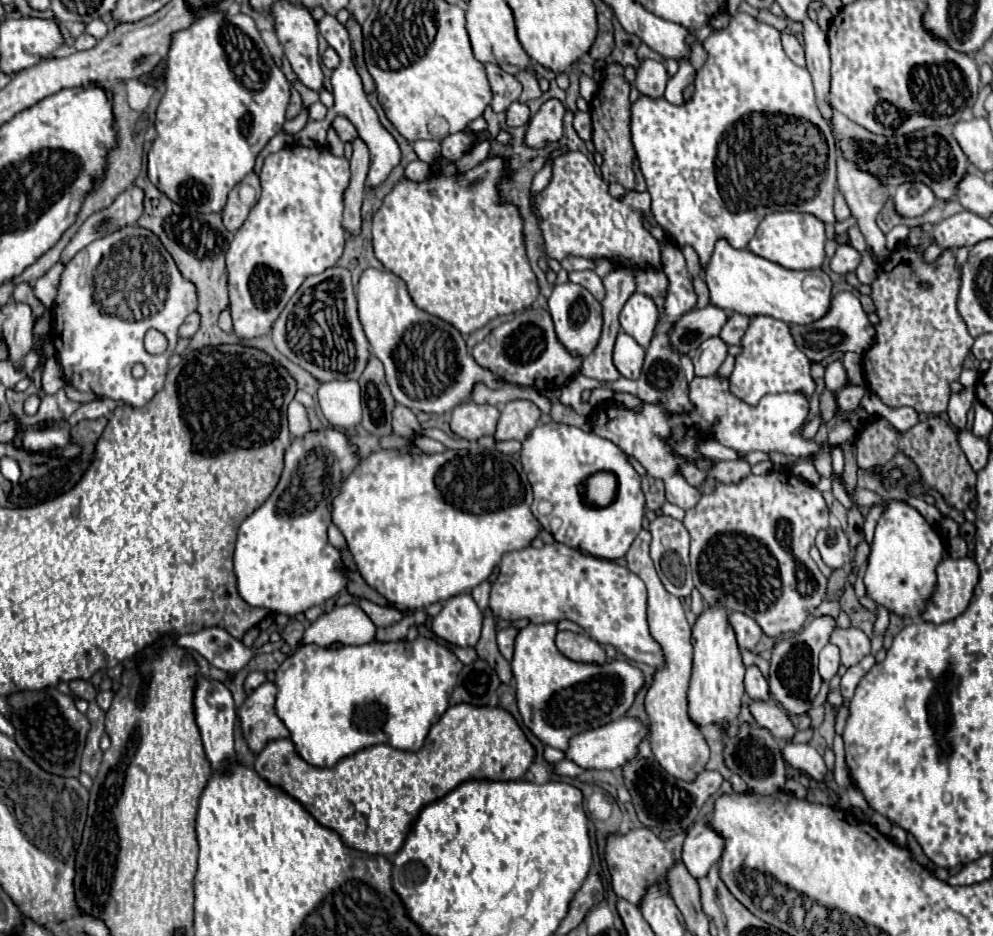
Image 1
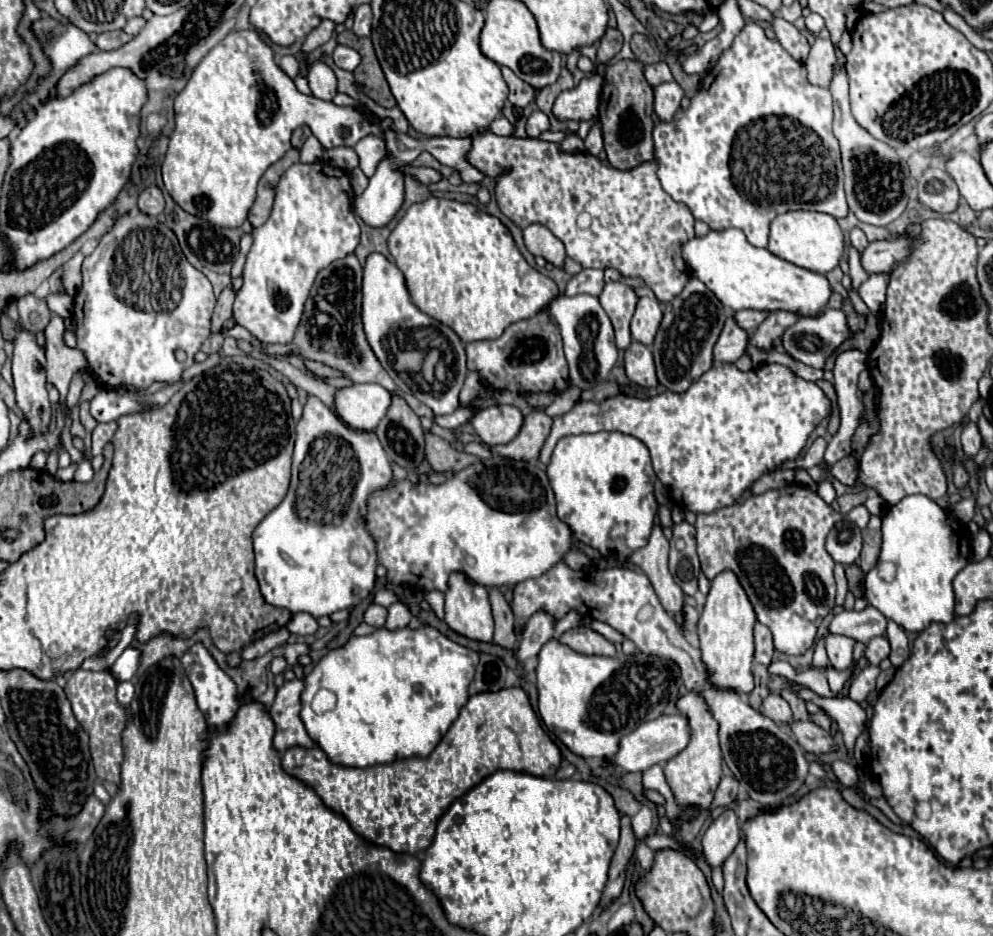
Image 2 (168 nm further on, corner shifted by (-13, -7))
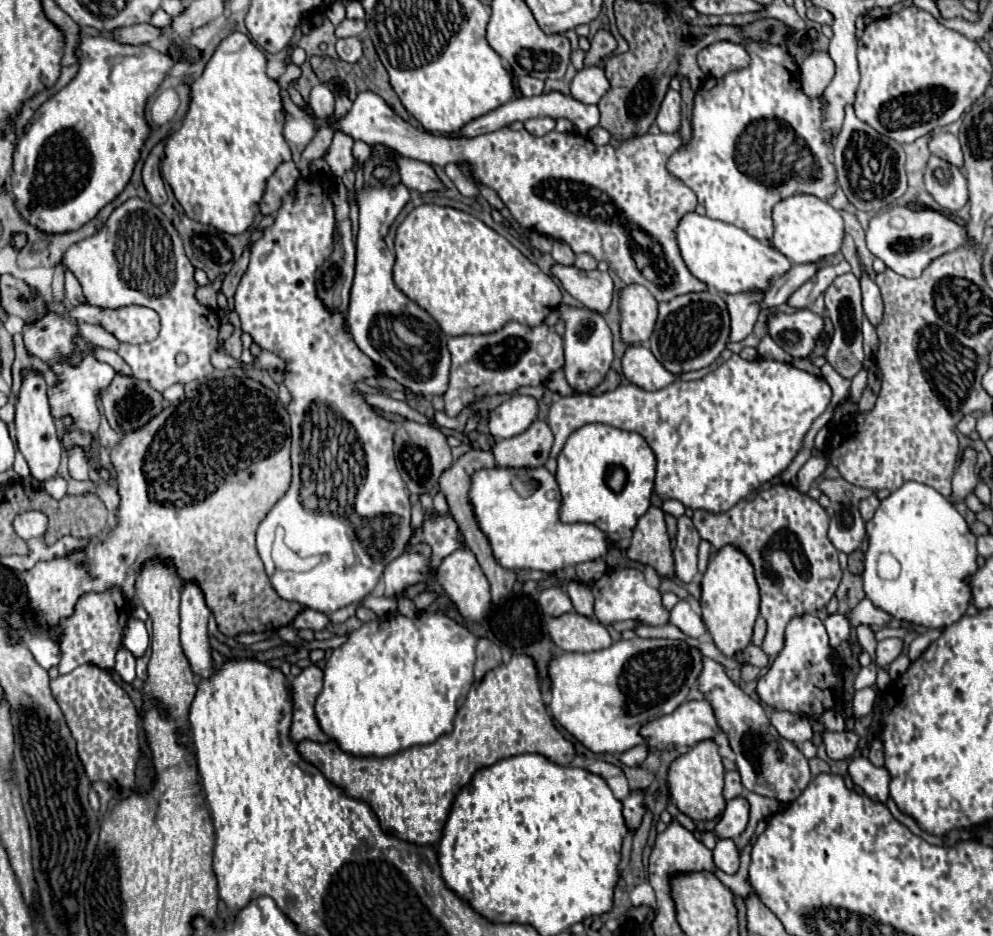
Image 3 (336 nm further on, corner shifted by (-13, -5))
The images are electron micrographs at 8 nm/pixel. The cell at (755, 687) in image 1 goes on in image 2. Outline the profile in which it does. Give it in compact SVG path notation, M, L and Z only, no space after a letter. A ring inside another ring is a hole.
M769 694L763 700L763 714L771 718L775 724L783 724L783 726L793 724L793 712L779 694Z

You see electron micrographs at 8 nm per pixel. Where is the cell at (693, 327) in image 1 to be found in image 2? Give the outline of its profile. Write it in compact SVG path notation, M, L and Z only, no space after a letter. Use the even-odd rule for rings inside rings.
M741 310L735 312L735 320L741 328L745 328L747 332L753 332L769 314L765 314L765 310Z

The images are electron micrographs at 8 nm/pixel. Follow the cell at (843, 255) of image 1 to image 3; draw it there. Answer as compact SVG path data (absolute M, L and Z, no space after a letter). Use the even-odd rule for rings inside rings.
M903 206L887 208L885 212L879 212L869 228L867 228L867 248L885 262L887 268L893 272L905 276L905 278L917 278L921 276L923 268L935 260L937 256L951 252L953 248L959 248L967 242L963 226L953 222L951 218L943 216L935 210L911 210Z

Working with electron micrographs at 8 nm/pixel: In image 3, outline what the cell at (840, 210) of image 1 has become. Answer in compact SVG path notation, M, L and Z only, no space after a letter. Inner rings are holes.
M861 264L861 290L863 290L863 310L865 310L865 316L869 318L869 322L873 326L877 326L881 322L881 316L883 316L883 302L881 302L881 292L877 288L877 284L869 278L867 270L863 268Z

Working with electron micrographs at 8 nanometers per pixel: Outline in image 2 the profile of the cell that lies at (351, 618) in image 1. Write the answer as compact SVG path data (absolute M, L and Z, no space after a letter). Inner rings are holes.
M395 602L389 606L389 616L387 616L387 628L395 630L395 628L403 628L407 626L411 620L411 610L403 604L403 602Z

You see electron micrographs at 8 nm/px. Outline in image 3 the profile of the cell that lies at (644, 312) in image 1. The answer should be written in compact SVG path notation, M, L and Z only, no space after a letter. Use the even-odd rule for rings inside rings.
M631 284L619 292L621 336L627 344L645 344L657 322L657 300L639 284Z

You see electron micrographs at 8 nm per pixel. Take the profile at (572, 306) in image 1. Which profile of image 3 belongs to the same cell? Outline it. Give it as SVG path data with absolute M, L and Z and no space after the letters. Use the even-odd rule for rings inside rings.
M561 304L557 308L565 322L565 376L567 382L573 390L577 392L589 392L597 384L605 380L605 374L611 368L613 362L613 334L605 322L605 318L597 312L591 312L587 308L577 308L577 306L567 306Z

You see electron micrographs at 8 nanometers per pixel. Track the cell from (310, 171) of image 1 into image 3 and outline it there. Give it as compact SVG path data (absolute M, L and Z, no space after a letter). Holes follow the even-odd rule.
M299 178L293 190L283 198L277 210L275 222L263 230L263 236L251 244L249 268L243 274L235 292L235 312L241 318L243 332L253 336L253 342L263 350L287 360L285 386L289 388L293 402L287 406L291 416L293 446L293 482L287 494L271 508L265 520L257 528L257 550L265 564L265 572L275 592L289 602L297 602L305 608L329 614L343 606L357 604L373 592L385 564L403 554L411 536L411 504L405 492L405 484L399 476L393 458L393 432L395 424L383 420L373 412L369 404L353 388L355 380L375 376L379 370L345 332L345 316L331 314L321 308L315 292L315 270L333 252L335 242L335 204L331 200L333 180L323 178ZM275 528L285 530L287 546L299 556L321 556L321 562L309 572L285 572L271 560L271 544L275 540Z

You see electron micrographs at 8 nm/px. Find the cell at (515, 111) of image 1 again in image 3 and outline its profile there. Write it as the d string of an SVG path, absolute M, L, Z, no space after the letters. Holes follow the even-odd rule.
M545 116L545 118L531 118L525 122L525 130L535 134L535 136L545 136L547 132L551 132L555 128L555 120Z

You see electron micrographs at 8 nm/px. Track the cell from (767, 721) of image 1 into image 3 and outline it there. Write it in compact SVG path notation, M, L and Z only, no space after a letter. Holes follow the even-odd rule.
M823 732L823 744L827 746L827 756L831 760L845 760L857 748L859 736L855 732Z

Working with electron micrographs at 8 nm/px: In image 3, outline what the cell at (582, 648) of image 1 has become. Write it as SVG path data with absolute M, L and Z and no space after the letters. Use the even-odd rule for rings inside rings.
M577 612L549 620L549 634L555 646L565 652L593 652L611 646L607 628Z

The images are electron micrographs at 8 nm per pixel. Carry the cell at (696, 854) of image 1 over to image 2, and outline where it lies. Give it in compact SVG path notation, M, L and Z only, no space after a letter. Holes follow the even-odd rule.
M725 810L717 820L711 822L707 828L701 844L703 844L703 858L711 868L721 866L741 838L741 828L735 810Z

